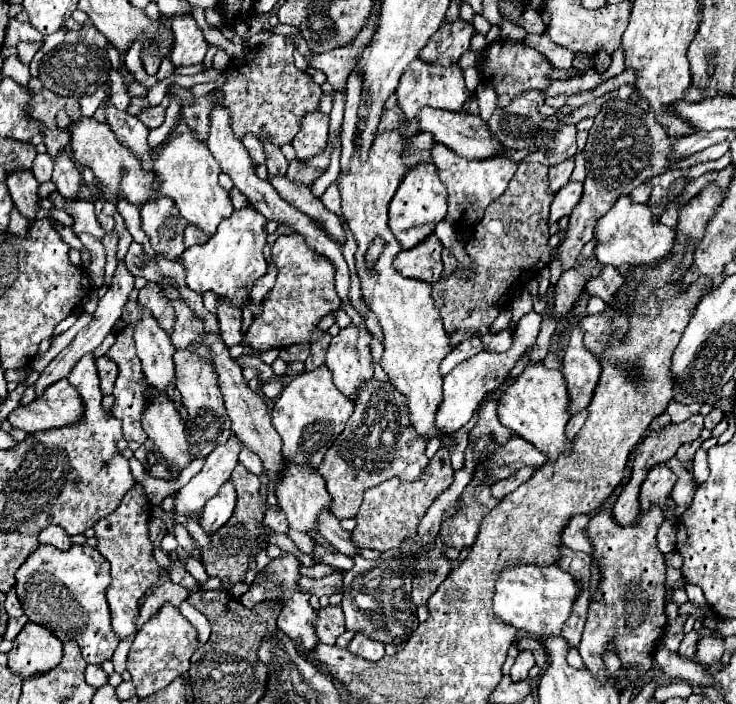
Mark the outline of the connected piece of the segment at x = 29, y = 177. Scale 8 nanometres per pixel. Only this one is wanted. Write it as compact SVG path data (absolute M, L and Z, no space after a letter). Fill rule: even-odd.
M19 168L15 172L7 172L7 188L9 194L15 202L15 206L19 208L19 212L33 222L35 220L35 212L37 212L37 178L33 176L33 172L27 172L27 168Z

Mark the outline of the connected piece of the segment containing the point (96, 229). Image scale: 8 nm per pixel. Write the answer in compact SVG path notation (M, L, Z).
M53 192L49 196L49 200L53 202L55 208L63 208L67 214L75 216L75 223L72 226L73 232L79 236L82 233L89 233L97 239L102 239L105 231L97 221L95 212L93 212L93 202L85 202L85 200L63 200L57 192Z

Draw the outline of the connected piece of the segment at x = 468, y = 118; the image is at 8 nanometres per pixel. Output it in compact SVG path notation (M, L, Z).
M421 108L419 116L417 116L417 122L419 122L419 128L423 132L433 134L433 138L437 142L455 150L463 158L487 158L487 156L495 156L495 154L501 152L499 140L489 132L487 124L475 114L447 112L447 110L437 110L437 108Z

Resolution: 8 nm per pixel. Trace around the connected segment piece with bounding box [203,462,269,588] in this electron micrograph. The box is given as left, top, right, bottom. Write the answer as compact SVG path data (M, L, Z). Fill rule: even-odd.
M241 462L235 466L235 470L231 472L231 482L235 484L237 490L237 508L231 516L231 520L215 534L211 534L213 540L213 548L203 552L203 560L205 560L205 570L209 576L217 576L221 578L223 586L229 588L233 584L239 584L245 580L245 572L247 572L247 560L251 554L257 554L259 550L255 550L257 542L259 542L259 534L269 532L261 520L263 520L263 512L265 512L265 502L259 496L259 476L251 474Z

